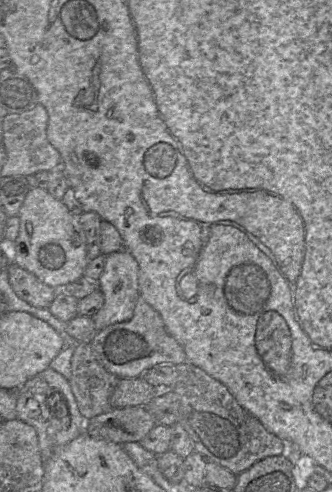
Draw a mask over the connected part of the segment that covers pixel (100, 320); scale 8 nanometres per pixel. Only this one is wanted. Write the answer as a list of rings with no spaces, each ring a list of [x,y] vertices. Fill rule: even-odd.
[[[123,249],[106,255],[98,280],[104,304],[91,317],[97,331],[132,318],[140,297],[138,275],[138,263],[129,251]]]

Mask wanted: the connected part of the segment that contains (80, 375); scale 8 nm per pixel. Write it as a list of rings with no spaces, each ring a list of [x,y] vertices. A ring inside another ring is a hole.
[[[90,343],[75,345],[69,382],[85,420],[111,409],[110,397],[119,379],[97,360]]]

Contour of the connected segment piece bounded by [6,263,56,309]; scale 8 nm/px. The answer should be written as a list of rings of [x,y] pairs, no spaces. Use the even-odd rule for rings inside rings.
[[[11,263],[7,268],[9,283],[15,294],[37,308],[47,308],[56,296],[56,289],[40,281],[33,273]]]

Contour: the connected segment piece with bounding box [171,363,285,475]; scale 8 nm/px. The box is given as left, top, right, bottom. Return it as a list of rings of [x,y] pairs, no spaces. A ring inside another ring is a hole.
[[[192,364],[176,366],[179,366],[178,376],[171,390],[180,397],[178,424],[192,439],[194,453],[200,453],[235,475],[268,456],[284,454],[284,442],[245,410],[223,383]]]

